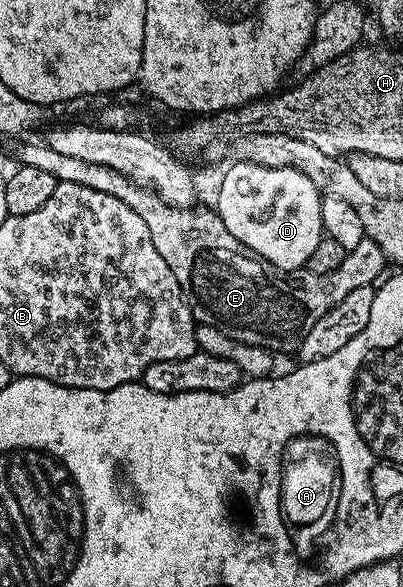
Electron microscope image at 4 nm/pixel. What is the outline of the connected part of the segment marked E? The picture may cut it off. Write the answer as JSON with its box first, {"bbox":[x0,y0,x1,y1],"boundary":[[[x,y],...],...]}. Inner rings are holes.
{"bbox":[16,140,387,355],"boundary":[[[40,140],[39,142],[23,142],[17,149],[17,157],[16,160],[22,165],[40,167],[41,170],[55,175],[57,182],[79,183],[79,187],[91,187],[91,191],[103,191],[127,203],[127,207],[131,207],[131,211],[135,211],[135,215],[139,215],[143,218],[143,223],[147,223],[147,231],[151,231],[151,240],[159,250],[159,255],[167,259],[167,267],[171,267],[175,279],[179,279],[181,293],[189,302],[189,310],[193,312],[194,322],[197,325],[215,327],[223,331],[223,335],[231,335],[231,339],[239,339],[239,343],[263,347],[274,355],[289,353],[292,349],[294,352],[307,335],[307,331],[311,331],[311,327],[315,327],[315,323],[319,323],[319,319],[323,319],[323,315],[327,315],[331,307],[343,302],[343,297],[357,287],[373,285],[386,272],[384,269],[387,268],[387,262],[383,251],[379,251],[379,243],[375,243],[367,236],[361,240],[359,247],[348,250],[343,263],[339,263],[339,267],[335,267],[335,271],[327,275],[276,269],[274,265],[268,265],[262,257],[255,256],[246,245],[239,243],[239,239],[235,239],[235,235],[231,235],[231,231],[227,231],[227,227],[223,227],[223,219],[217,214],[216,208],[180,209],[169,206],[154,191],[136,185],[131,179],[125,178],[111,167],[83,162],[72,156],[59,155]]]}

